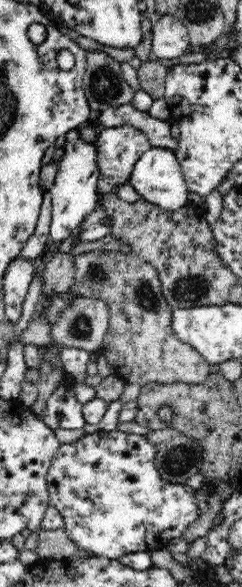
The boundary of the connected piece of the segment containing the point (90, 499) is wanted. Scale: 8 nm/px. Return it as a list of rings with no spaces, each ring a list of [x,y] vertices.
[[[98,430],[92,434],[82,436],[78,441],[69,444],[61,444],[57,454],[54,456],[47,473],[47,490],[50,496],[50,506],[54,506],[63,517],[65,533],[76,546],[84,553],[92,553],[94,556],[103,556],[109,559],[119,560],[124,555],[138,552],[153,552],[157,549],[164,548],[171,540],[183,536],[186,528],[194,524],[199,518],[197,511],[197,501],[195,498],[195,489],[186,484],[168,483],[164,481],[156,469],[154,458],[157,449],[144,435],[126,433],[124,430]]]

